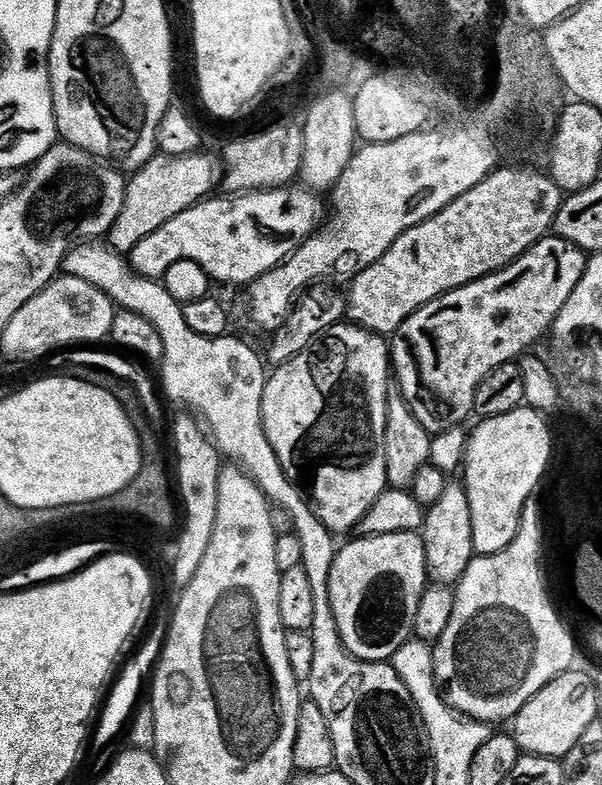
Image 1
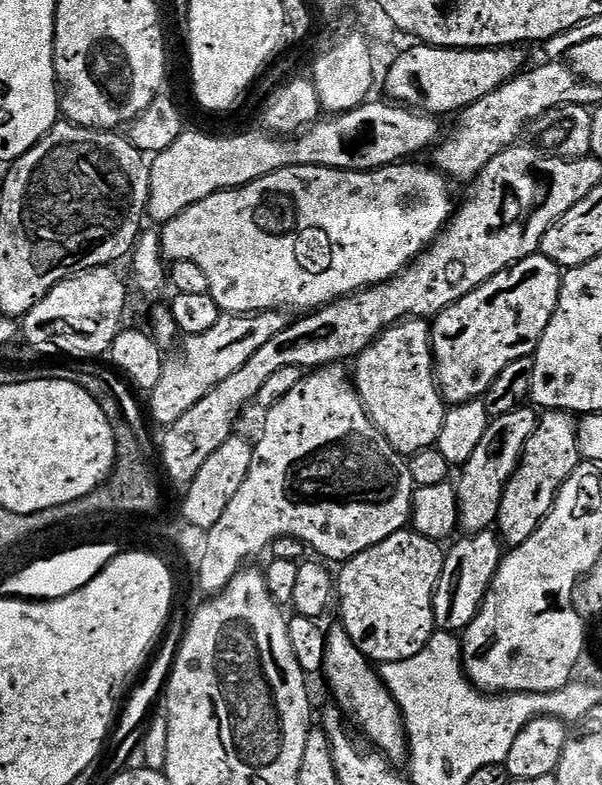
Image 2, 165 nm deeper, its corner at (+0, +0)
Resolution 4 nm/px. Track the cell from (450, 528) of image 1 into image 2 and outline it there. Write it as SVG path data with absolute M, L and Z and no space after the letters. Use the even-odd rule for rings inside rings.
M519 406L509 413L489 419L486 434L482 434L482 442L478 442L474 454L470 454L470 458L459 469L460 481L455 481L454 487L458 498L458 528L461 533L484 532L495 525L508 479L516 472L526 442L538 426L537 413L531 407L526 407Z

